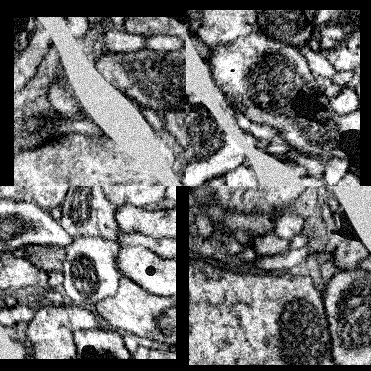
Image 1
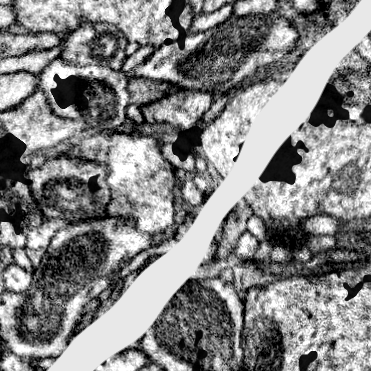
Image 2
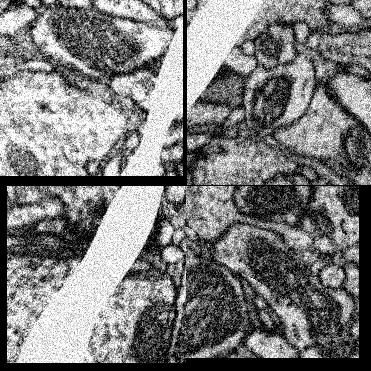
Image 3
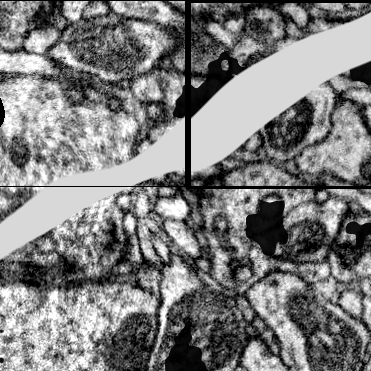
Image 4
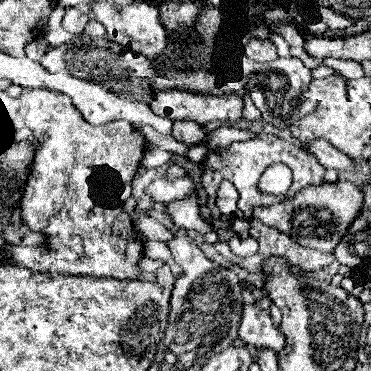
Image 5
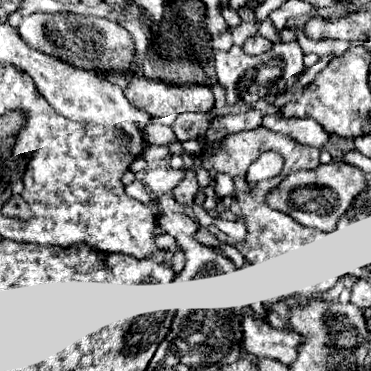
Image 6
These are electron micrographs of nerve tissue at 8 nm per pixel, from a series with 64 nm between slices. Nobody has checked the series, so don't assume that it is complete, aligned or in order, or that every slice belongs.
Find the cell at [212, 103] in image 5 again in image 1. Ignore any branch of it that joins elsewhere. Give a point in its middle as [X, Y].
[4, 271]

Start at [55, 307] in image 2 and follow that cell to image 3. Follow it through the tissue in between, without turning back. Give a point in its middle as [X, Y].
[330, 330]

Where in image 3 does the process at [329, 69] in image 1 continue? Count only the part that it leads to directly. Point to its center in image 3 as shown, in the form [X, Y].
[229, 172]

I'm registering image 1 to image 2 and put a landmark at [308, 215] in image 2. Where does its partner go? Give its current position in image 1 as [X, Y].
[240, 213]

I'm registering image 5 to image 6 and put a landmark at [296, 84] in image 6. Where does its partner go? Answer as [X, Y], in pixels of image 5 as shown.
[299, 102]

